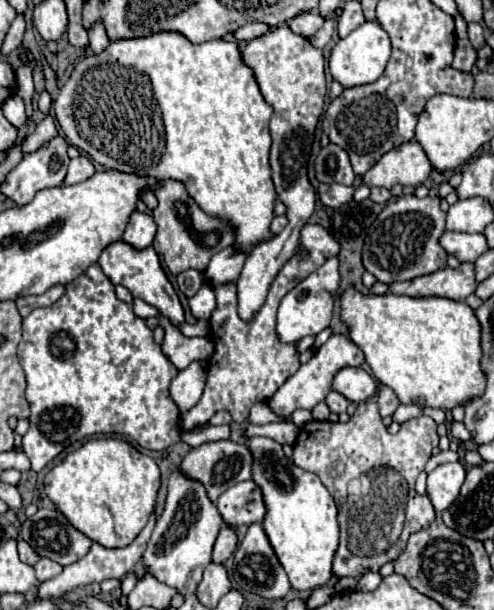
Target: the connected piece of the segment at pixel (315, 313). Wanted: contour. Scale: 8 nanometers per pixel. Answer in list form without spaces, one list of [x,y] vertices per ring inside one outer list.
[[[330,257],[322,267],[318,267],[310,277],[298,283],[278,307],[278,335],[284,343],[296,343],[306,335],[318,335],[322,329],[330,325],[334,297],[340,289],[340,273],[338,273],[338,257]]]

